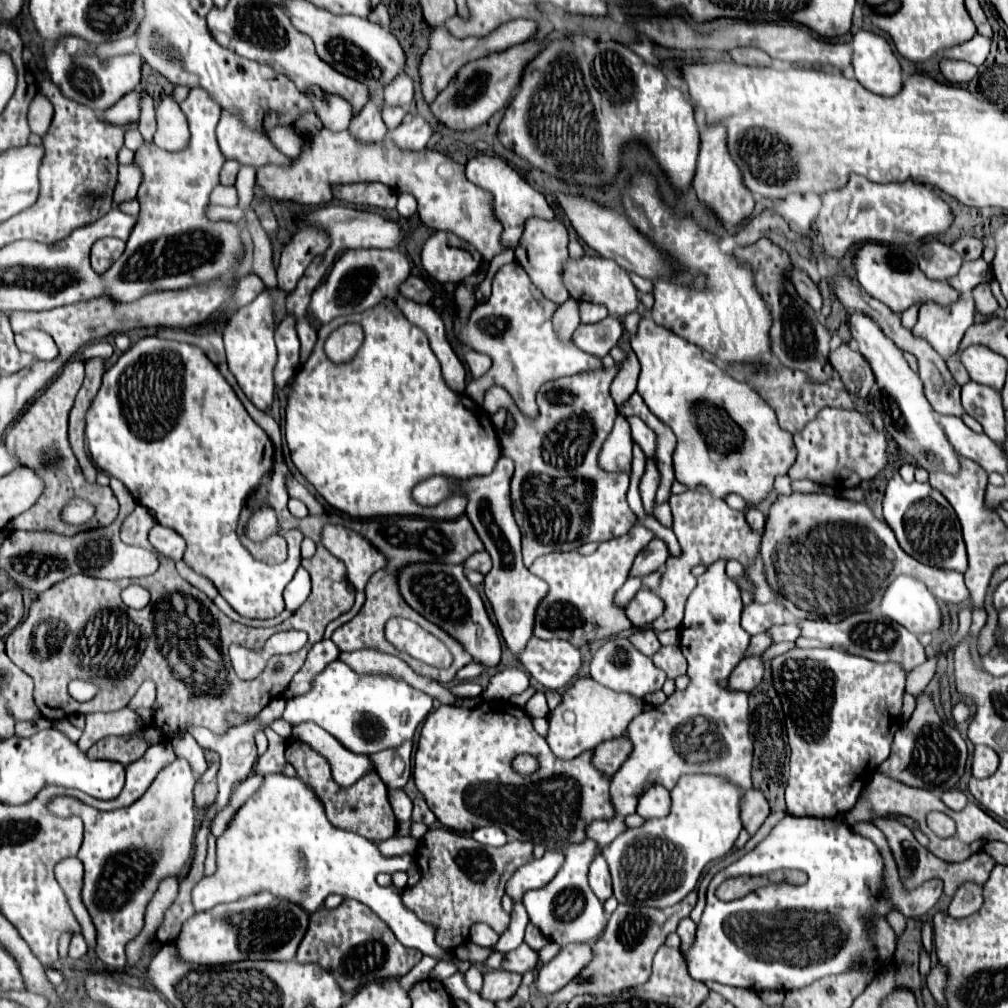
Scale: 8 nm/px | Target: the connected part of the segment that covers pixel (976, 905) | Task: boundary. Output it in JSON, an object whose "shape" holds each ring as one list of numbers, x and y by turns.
{"shape":[[965,882,957,888,951,906,949,906,949,916,953,918,965,918,975,914,983,906,983,884,975,882]]}

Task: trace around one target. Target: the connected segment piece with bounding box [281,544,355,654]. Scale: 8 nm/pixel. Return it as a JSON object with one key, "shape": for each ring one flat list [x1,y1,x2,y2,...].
{"shape":[[317,544,317,552,311,558,305,558,305,562,301,564,313,580,313,590,309,594,309,598,305,600,305,604,293,612,293,616,289,620,285,620,281,624,281,630,303,630,309,634,307,646,305,646,305,654,309,652,309,648,319,642,323,638,325,632,325,624,329,624,331,620,335,620,337,616,341,616,343,612,347,612,353,606,353,586,349,584,347,576,345,576,345,566,341,560,337,560,335,556,331,556,321,544]]}

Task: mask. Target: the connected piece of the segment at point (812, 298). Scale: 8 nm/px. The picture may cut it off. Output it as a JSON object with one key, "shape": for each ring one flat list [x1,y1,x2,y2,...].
{"shape":[[793,270,793,284,797,286,797,292,801,294,801,298,805,298,805,302,809,302,809,306,813,306,813,310,821,310,823,308,823,296,817,288,817,284,803,272]]}

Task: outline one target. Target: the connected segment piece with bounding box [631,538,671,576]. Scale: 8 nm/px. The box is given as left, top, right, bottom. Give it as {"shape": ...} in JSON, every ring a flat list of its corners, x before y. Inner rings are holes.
{"shape":[[653,538,653,542,649,542,649,546,645,546,645,550,641,550,641,554,637,556,637,562,633,562,633,574,631,576,645,576,651,574,659,568,663,568,663,564,669,558,669,548,663,540]]}

